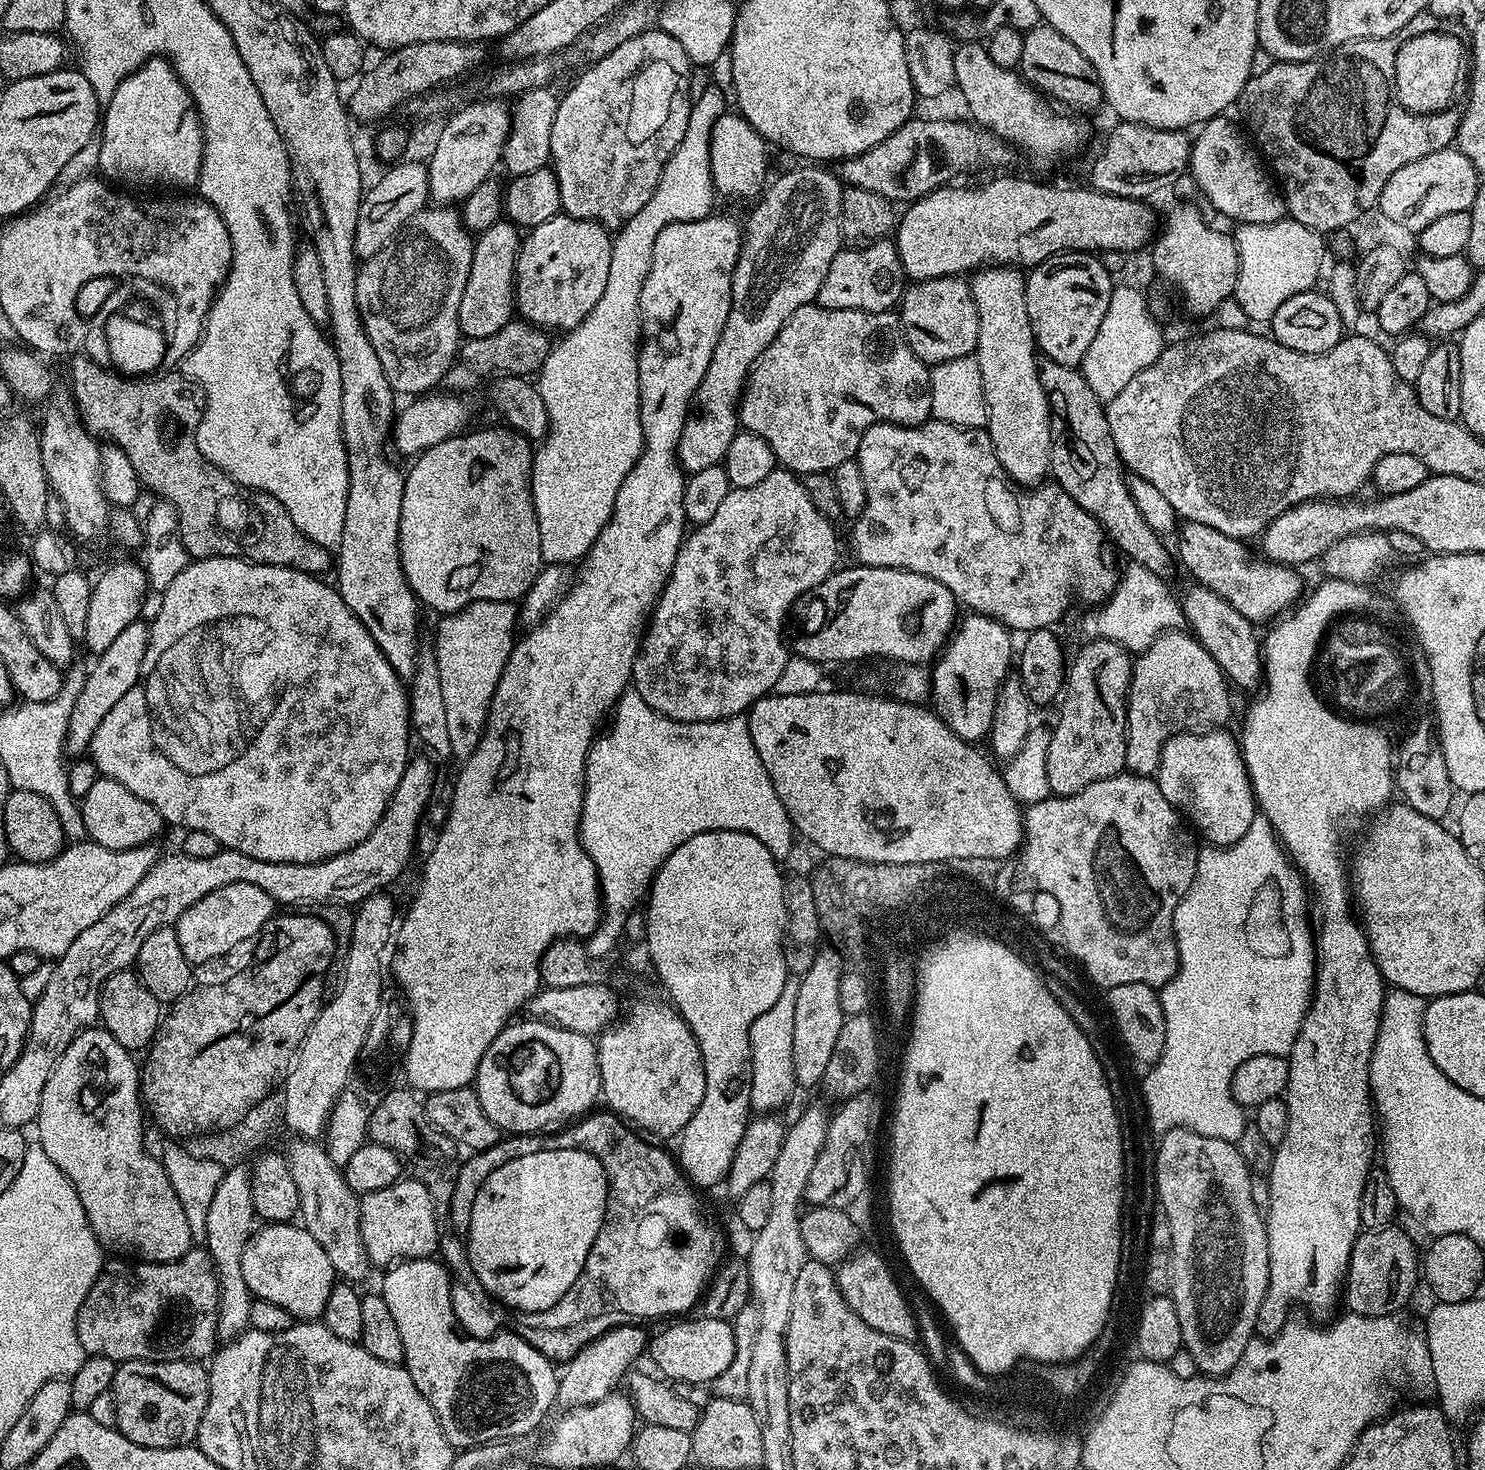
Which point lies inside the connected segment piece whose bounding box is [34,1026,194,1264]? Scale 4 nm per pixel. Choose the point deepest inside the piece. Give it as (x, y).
(90, 1124)

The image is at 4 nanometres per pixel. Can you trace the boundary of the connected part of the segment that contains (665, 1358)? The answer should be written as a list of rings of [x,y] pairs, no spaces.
[[[692,1318],[669,1323],[672,1324],[669,1328],[662,1329],[657,1336],[653,1335],[650,1340],[650,1356],[652,1352],[652,1360],[657,1368],[655,1371],[661,1377],[689,1386],[704,1383],[707,1385],[716,1380],[718,1374],[722,1374],[722,1370],[730,1366],[730,1362],[734,1362],[734,1350],[736,1349],[734,1327],[729,1321],[718,1318],[688,1319]]]

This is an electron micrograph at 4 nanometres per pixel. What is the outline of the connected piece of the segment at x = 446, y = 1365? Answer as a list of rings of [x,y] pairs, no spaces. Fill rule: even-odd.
[[[417,1258],[415,1260],[401,1260],[389,1267],[378,1288],[379,1295],[383,1296],[386,1306],[390,1306],[390,1315],[394,1317],[394,1323],[398,1325],[398,1331],[402,1334],[402,1350],[404,1351],[403,1367],[407,1368],[410,1378],[414,1378],[414,1386],[422,1390],[422,1398],[430,1402],[446,1438],[452,1443],[453,1449],[463,1450],[466,1448],[477,1448],[480,1444],[491,1444],[493,1442],[512,1442],[515,1436],[524,1436],[527,1432],[532,1432],[544,1420],[544,1415],[551,1410],[552,1404],[557,1403],[556,1385],[558,1383],[558,1372],[554,1364],[542,1355],[534,1346],[530,1346],[520,1334],[501,1330],[488,1340],[480,1340],[478,1337],[472,1337],[465,1334],[458,1327],[454,1310],[452,1309],[452,1287],[454,1285],[453,1277],[449,1269],[443,1263],[439,1264],[436,1258]]]

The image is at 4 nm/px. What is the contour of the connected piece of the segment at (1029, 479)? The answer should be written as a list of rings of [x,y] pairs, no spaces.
[[[984,266],[971,277],[970,283],[974,306],[978,306],[980,333],[974,355],[978,370],[982,370],[984,405],[988,411],[986,431],[1008,479],[1017,485],[1036,486],[1049,475],[1052,466],[1054,417],[1048,406],[1048,395],[1040,381],[1036,339],[1030,330],[1030,318],[1026,314],[1025,279],[1025,273],[1016,266]]]

